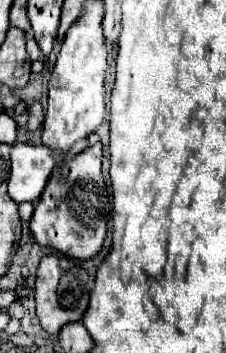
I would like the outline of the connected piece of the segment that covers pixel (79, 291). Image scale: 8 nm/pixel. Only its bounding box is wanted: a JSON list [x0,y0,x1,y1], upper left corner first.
[34,253,90,335]

